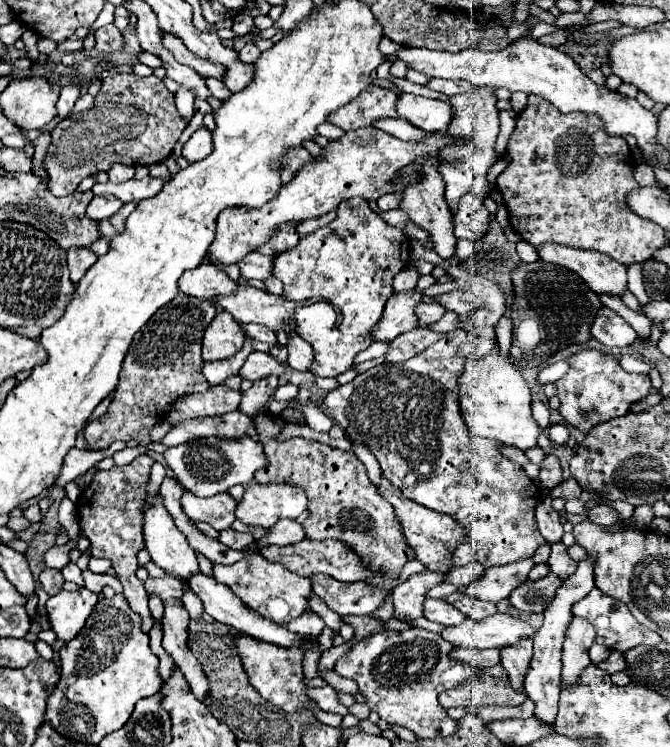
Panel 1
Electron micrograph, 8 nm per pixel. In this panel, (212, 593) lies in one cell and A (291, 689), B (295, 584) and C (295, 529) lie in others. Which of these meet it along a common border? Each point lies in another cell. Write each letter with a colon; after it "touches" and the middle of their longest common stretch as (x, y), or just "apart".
A: touches (272, 643)
B: touches (247, 605)
C: apart

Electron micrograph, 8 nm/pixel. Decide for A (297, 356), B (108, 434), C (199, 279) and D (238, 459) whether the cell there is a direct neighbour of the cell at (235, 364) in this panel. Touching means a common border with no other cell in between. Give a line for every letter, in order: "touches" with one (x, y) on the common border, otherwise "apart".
A: apart
B: touches (203, 375)
C: apart
D: apart

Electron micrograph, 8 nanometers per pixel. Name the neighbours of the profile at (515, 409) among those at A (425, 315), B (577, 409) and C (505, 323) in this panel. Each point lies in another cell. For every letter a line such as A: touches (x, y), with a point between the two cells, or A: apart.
A: apart
B: apart
C: touches (501, 354)

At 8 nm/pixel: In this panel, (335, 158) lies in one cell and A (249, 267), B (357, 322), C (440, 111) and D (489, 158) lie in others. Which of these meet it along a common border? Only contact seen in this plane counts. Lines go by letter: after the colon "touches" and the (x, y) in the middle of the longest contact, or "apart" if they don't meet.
A: touches (246, 255)
B: touches (349, 198)
C: touches (438, 131)
D: touches (447, 144)

